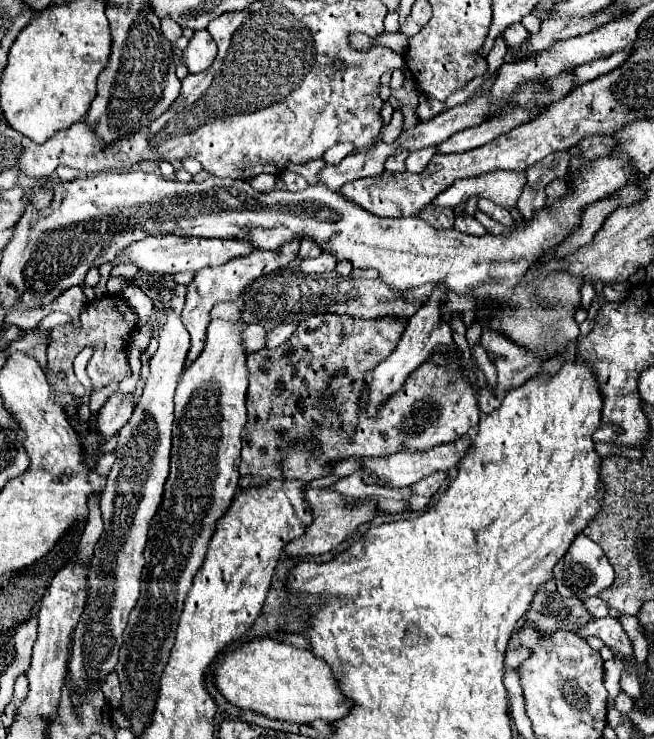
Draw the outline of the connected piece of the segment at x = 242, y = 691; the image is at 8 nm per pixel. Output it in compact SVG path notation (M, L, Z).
M253 639L227 651L215 667L215 687L235 707L261 713L269 719L309 723L315 719L337 721L349 713L351 703L343 697L329 667L315 659L309 649L297 649L271 639Z

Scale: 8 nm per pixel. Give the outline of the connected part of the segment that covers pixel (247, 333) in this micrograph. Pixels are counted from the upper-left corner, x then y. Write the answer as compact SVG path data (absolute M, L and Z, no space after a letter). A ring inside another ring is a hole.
M247 325L245 331L243 331L243 347L245 347L245 353L257 351L263 345L265 345L265 329L259 327L259 325Z

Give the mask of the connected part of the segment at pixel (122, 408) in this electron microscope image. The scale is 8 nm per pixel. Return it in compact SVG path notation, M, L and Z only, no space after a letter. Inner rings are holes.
M115 393L99 411L97 415L97 427L103 439L111 439L133 415L135 401L131 395Z

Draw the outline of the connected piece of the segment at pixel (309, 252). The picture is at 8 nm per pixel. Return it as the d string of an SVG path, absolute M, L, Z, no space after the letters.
M309 237L301 241L301 249L299 249L299 257L301 259L309 259L309 257L317 257L323 249L315 245L315 241L311 241Z

